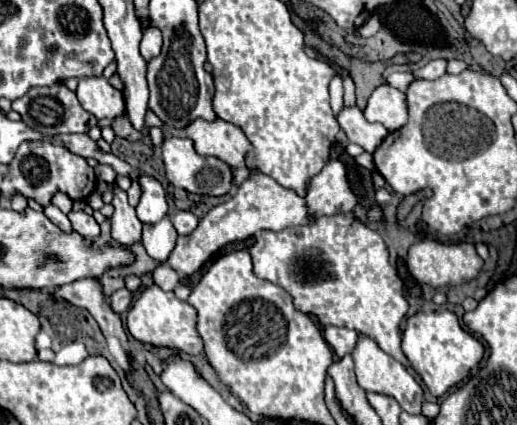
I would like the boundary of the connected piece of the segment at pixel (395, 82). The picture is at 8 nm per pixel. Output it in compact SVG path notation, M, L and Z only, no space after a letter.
M391 73L385 80L385 83L406 92L411 82L414 80L412 73Z

